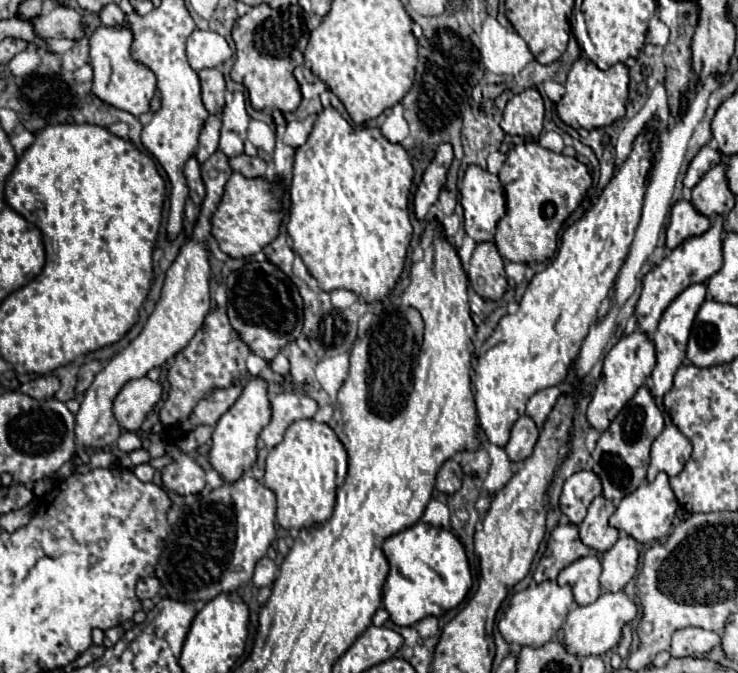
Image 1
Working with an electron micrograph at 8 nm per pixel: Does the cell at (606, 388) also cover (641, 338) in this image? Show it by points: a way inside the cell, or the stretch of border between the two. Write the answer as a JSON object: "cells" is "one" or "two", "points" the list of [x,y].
{"cells":"one","points":[[610,389],[628,370],[622,360],[622,344]]}

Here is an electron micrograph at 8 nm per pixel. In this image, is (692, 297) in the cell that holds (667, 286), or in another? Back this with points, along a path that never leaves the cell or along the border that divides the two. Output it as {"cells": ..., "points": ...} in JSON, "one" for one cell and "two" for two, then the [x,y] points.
{"cells":"two","points":[[652,337],[657,331],[661,316],[669,307],[669,304],[672,304],[673,300],[691,284],[706,283]]}

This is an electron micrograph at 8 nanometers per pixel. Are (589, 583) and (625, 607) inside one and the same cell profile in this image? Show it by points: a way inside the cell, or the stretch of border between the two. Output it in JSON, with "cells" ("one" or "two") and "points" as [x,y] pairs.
{"cells":"two","points":[[575,605],[592,604],[593,602],[595,602],[595,600],[597,600],[597,598],[599,598],[599,596],[601,596],[603,592]]}

